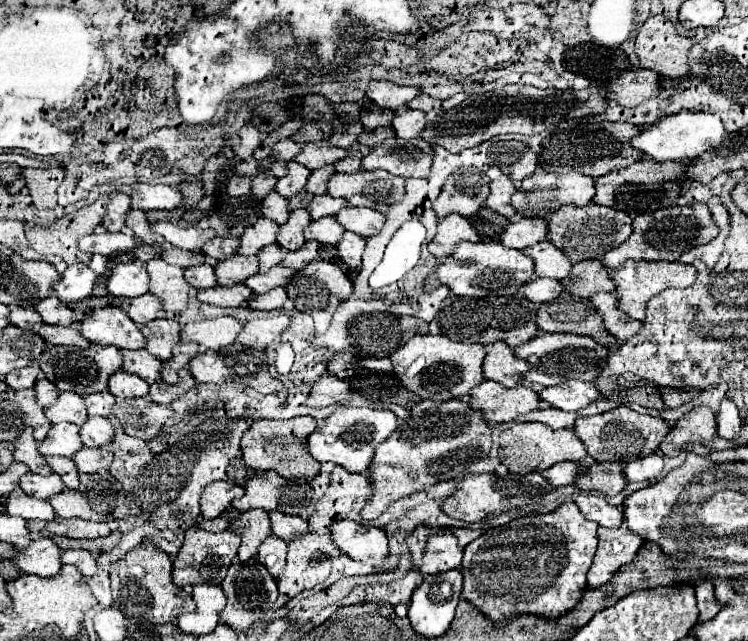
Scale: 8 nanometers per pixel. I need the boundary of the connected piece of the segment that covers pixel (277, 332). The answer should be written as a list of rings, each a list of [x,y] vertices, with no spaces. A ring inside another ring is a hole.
[[[276,315],[276,317],[270,317],[270,319],[246,321],[238,341],[244,343],[246,347],[262,349],[262,347],[268,347],[270,343],[278,341],[288,327],[290,327],[288,315]]]

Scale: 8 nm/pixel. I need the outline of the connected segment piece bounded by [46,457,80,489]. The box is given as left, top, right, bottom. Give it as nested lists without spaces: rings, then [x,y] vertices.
[[[48,457],[48,459],[46,459],[46,463],[62,477],[62,481],[64,481],[64,485],[66,485],[68,489],[76,489],[78,483],[80,483],[78,467],[76,467],[76,463],[72,463],[72,461],[74,461],[74,459],[70,459],[70,457]]]

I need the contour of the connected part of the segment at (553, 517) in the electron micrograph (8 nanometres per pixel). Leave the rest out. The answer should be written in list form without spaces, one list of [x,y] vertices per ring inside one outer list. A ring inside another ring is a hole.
[[[562,503],[546,515],[528,515],[498,529],[488,529],[482,537],[464,547],[462,595],[492,623],[508,623],[522,615],[560,619],[582,599],[586,571],[596,551],[594,521],[588,521],[576,503]]]

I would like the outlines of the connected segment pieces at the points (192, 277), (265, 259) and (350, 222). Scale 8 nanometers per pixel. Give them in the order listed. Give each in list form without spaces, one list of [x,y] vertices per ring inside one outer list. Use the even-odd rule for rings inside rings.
[[[196,265],[196,267],[188,267],[184,271],[186,281],[196,287],[196,289],[210,289],[216,287],[216,273],[214,267],[210,265]]]
[[[272,245],[272,247],[264,247],[260,253],[258,253],[258,261],[260,261],[260,271],[266,273],[270,267],[274,265],[280,265],[282,259],[286,257],[288,249],[280,247],[280,245]]]
[[[344,207],[336,219],[352,233],[358,233],[362,237],[376,235],[382,225],[386,223],[386,215],[374,209],[360,209],[360,207]]]

